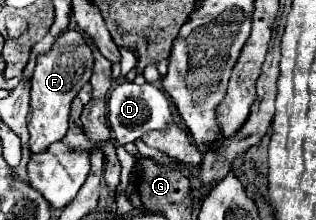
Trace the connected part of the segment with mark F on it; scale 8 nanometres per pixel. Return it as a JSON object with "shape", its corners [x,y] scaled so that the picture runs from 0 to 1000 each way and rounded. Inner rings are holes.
{"shape":[[[222,100],[215,136],[177,164],[165,218],[114,255],[108,345],[95,355],[95,509],[89,509],[89,600],[95,600],[95,682],[133,691],[165,645],[184,645],[215,591],[222,464],[247,436],[247,409],[285,364],[297,300],[291,218],[272,200],[259,155],[241,136],[241,109]]]}

